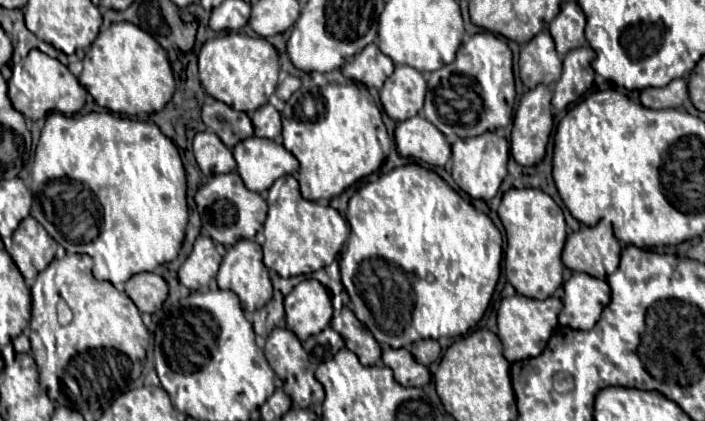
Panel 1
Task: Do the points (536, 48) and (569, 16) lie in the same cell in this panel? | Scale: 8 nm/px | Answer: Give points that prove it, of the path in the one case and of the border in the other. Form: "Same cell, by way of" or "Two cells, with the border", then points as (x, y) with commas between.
Two cells, with the border (548, 28), (555, 42), (555, 49), (558, 51), (558, 54), (560, 56)

